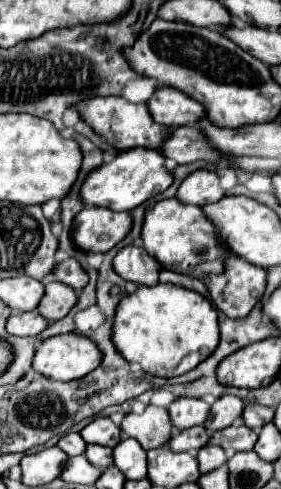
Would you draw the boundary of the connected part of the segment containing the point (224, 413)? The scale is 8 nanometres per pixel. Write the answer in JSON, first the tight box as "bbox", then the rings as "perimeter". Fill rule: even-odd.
{"bbox":[205,396,245,432],"perimeter":[[[221,396],[213,406],[211,406],[211,414],[209,418],[205,420],[205,428],[209,432],[215,432],[215,430],[223,430],[227,426],[231,426],[235,422],[235,418],[241,416],[245,404],[241,398],[237,396]]]}

